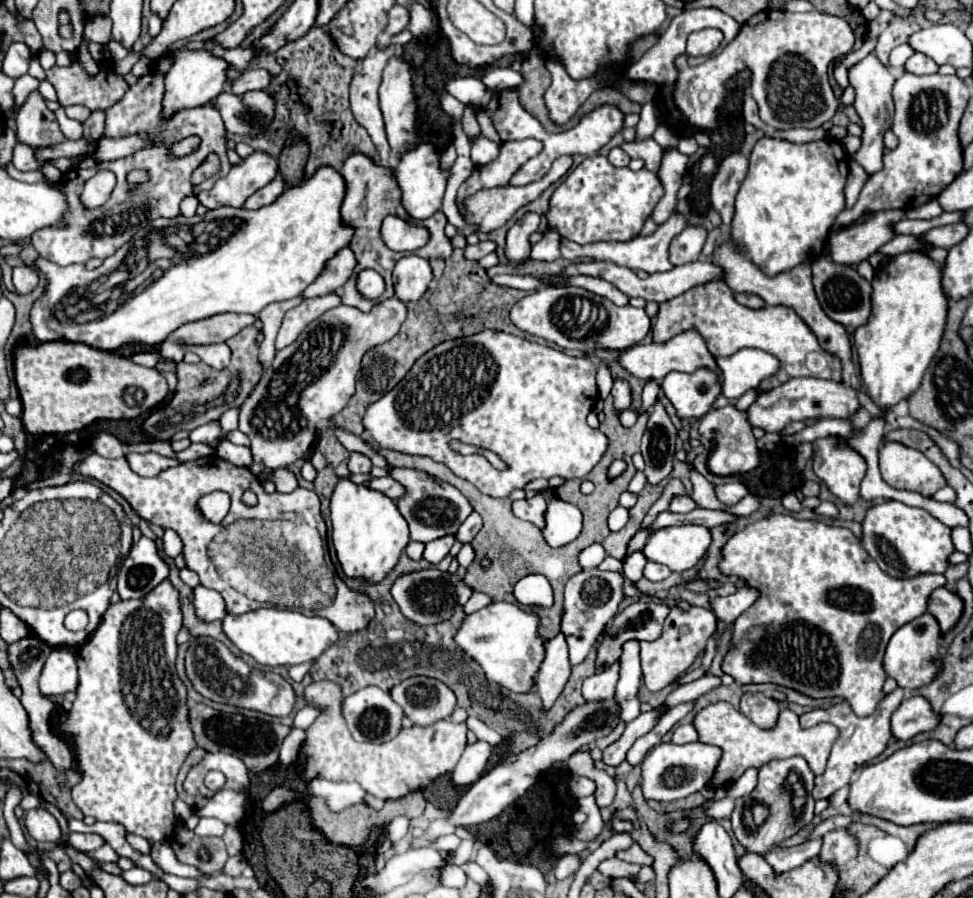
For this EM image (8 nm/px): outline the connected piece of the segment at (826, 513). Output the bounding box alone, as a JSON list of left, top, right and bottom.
[813,501,838,518]

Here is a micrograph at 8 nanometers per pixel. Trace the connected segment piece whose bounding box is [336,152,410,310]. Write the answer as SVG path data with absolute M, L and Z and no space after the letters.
M354 152L354 154L350 154L346 158L346 162L342 166L342 174L344 174L344 180L346 180L346 198L344 198L344 204L342 204L342 220L344 220L344 224L350 224L356 230L354 238L350 242L350 248L356 254L358 264L356 264L356 270L354 270L354 276L350 278L350 282L346 282L340 290L336 290L336 294L342 298L342 304L356 306L360 310L370 310L376 304L376 300L368 300L356 290L356 278L366 268L376 270L386 282L386 290L384 290L380 300L386 300L386 298L394 296L392 268L408 252L394 252L394 250L390 250L380 238L380 226L382 226L382 220L388 214L400 216L404 220L410 220L410 216L404 210L404 206L402 206L402 192L400 192L400 186L396 182L396 174L394 174L392 168L380 166L378 162L374 162L370 156L362 154L362 152Z

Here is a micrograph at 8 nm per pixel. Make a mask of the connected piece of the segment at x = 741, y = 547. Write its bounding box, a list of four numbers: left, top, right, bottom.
[720,514,946,716]

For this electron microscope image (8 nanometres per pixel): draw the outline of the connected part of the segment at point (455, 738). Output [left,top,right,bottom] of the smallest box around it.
[300,682,468,800]

